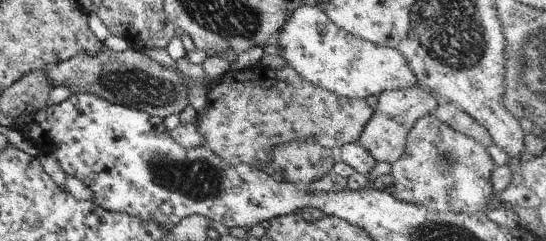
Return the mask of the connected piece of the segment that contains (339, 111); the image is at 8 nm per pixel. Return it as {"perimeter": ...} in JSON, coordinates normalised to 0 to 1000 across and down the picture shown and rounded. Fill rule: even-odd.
{"perimeter":[[[471,261],[429,299],[419,290],[381,344],[374,469],[364,485],[366,519],[357,523],[377,577],[370,606],[388,622],[421,685],[465,689],[469,676],[489,685],[496,618],[515,593],[571,585],[615,631],[628,602],[652,589],[681,465],[683,452],[670,436],[667,415],[621,398],[586,357],[577,357],[551,324],[531,274],[496,286]]]}

